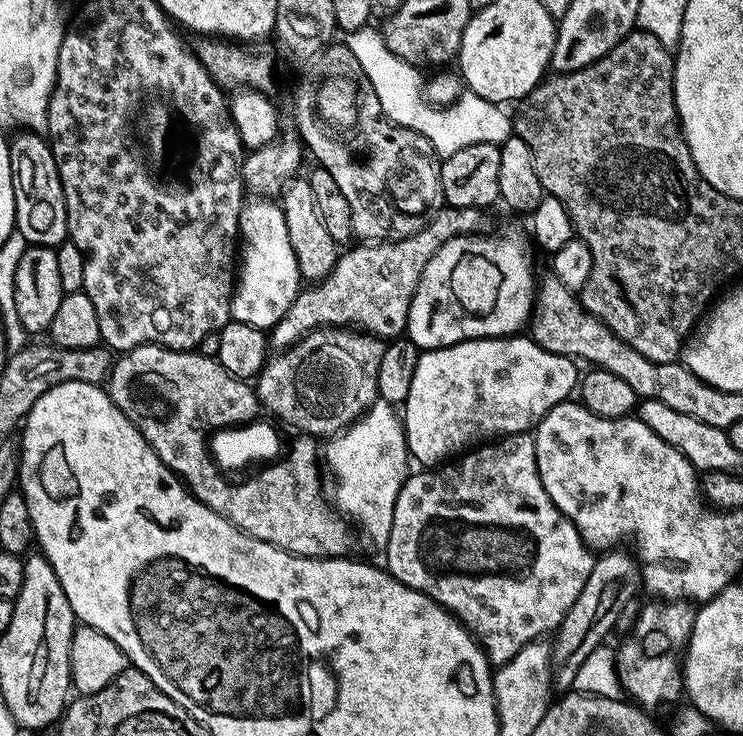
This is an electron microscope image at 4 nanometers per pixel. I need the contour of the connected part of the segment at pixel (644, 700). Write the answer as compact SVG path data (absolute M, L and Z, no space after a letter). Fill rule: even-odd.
M666 600L648 604L636 616L632 624L632 633L615 649L616 673L620 676L620 687L629 692L631 703L644 710L664 708L667 704L675 705L676 699L684 692L684 674L682 671L681 653L687 649L688 640L692 637L692 627L696 621L696 612L691 603L683 600Z

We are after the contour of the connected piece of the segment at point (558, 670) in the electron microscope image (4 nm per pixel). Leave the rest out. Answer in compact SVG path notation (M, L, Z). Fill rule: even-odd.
M608 550L593 559L590 578L586 578L586 586L582 586L582 594L578 594L578 598L574 598L574 606L570 606L570 610L565 614L564 620L554 633L556 641L551 641L550 659L552 662L552 686L557 693L567 693L575 685L578 669L582 666L582 662L586 662L586 658L590 658L590 654L594 654L594 650L607 641L604 639L607 638L608 631L619 622L620 615L623 614L624 607L631 602L636 588L638 592L641 578L637 561L629 553L628 557L626 553L616 551L620 550Z

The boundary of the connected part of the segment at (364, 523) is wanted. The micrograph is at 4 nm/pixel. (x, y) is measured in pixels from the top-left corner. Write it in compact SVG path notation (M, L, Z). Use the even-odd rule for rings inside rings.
M377 398L376 401L373 402L373 404L368 407L367 412L364 413L363 416L360 417L359 420L356 420L354 423L351 424L349 428L345 428L343 432L331 437L327 441L328 444L325 446L323 445L322 448L322 460L323 463L327 466L326 463L328 463L329 468L333 471L332 476L334 479L336 479L336 504L334 500L334 508L339 515L347 518L355 527L358 529L360 527L360 532L362 535L365 536L366 539L369 540L372 544L380 544L380 546L387 545L388 539L390 538L390 526L394 522L394 502L398 502L398 494L402 490L402 486L404 485L404 481L408 479L410 472L409 469L404 469L404 467L407 466L407 464L410 464L409 457L407 455L401 454L401 456L388 456L384 460L384 456L382 453L379 452L376 448L400 448L402 441L404 439L404 426L402 423L402 416L399 411L393 405L387 404L385 400Z

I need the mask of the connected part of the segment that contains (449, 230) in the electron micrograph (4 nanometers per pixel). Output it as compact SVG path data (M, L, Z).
M439 208L426 226L406 238L364 242L343 251L331 273L301 289L290 309L269 333L269 345L276 350L289 348L306 333L322 327L355 326L383 340L401 337L408 327L409 306L426 263L450 238L481 231L485 213L479 208Z

